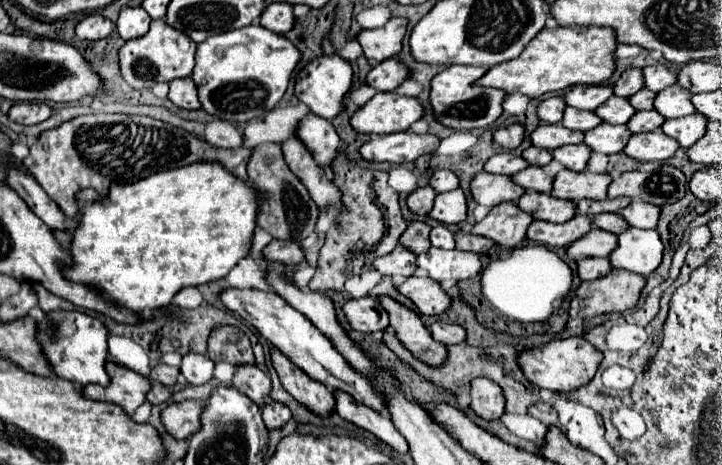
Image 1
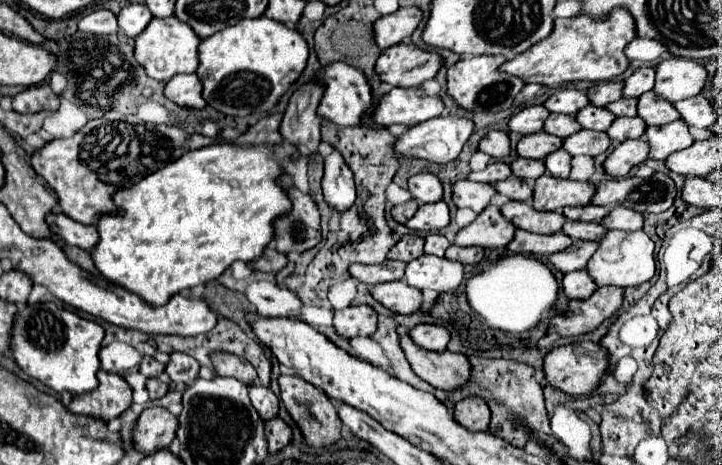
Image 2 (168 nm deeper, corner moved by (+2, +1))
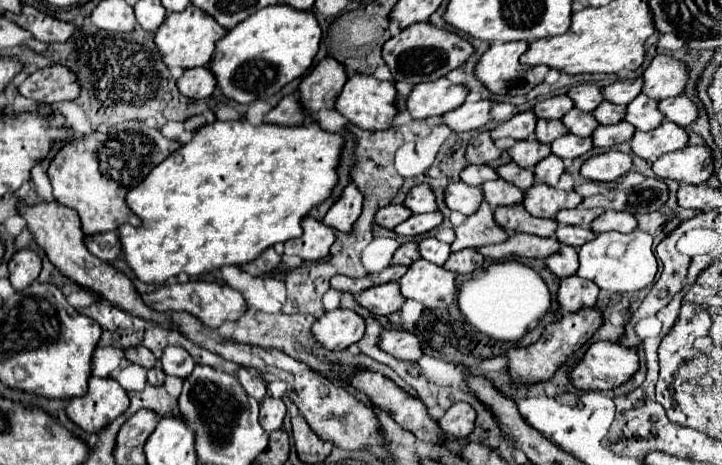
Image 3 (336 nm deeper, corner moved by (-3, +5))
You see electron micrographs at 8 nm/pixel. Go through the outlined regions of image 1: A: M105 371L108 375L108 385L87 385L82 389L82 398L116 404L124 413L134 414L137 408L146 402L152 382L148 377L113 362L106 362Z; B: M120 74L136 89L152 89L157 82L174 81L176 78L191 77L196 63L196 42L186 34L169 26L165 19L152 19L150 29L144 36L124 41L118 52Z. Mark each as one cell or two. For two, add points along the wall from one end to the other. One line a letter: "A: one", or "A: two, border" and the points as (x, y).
A: one
B: one

